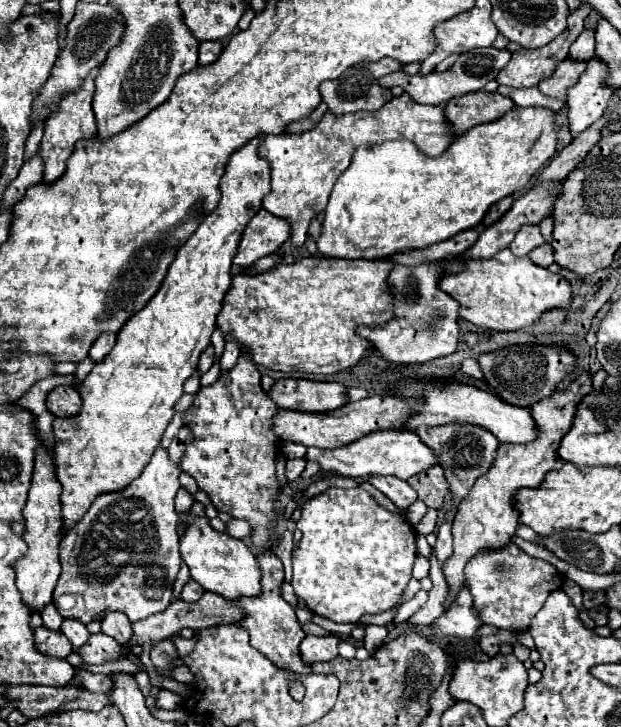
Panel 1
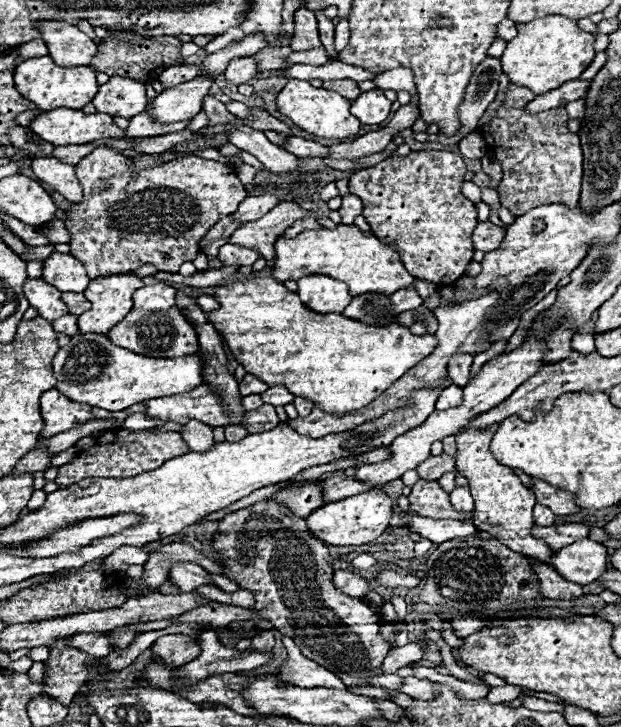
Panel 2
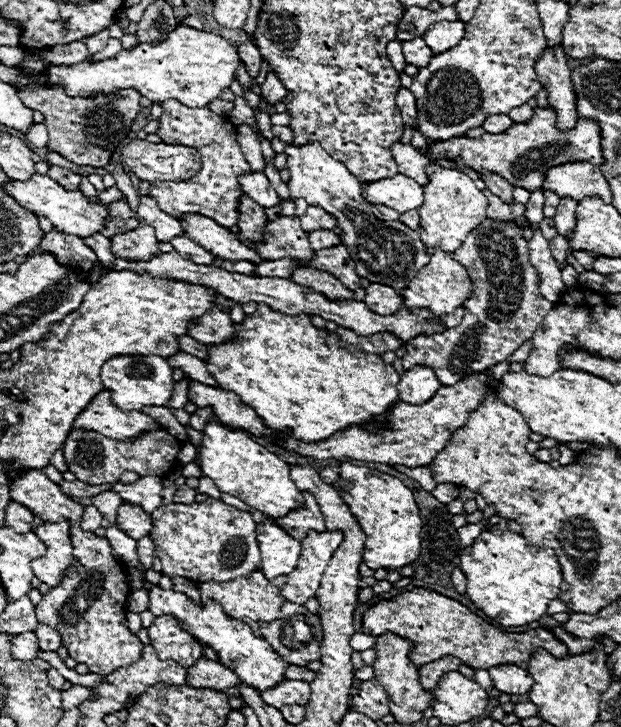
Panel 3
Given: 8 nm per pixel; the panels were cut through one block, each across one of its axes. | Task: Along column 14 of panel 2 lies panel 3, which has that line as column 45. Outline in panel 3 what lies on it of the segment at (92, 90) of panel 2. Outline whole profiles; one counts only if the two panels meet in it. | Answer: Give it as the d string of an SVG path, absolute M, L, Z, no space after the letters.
M178 26L162 42L144 42L130 50L122 50L110 60L84 60L72 66L50 66L40 72L42 78L38 82L60 84L68 96L96 96L98 92L110 94L124 88L134 88L158 104L174 98L190 108L200 108L210 104L224 88L230 86L238 64L238 50L228 40L190 26Z

